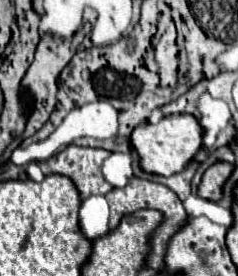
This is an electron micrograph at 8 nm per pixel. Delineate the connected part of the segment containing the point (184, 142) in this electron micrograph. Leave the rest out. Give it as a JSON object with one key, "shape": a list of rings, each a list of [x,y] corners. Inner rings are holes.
{"shape":[[[176,114],[176,116],[162,118],[158,124],[140,124],[132,132],[130,142],[138,150],[140,166],[144,172],[172,176],[184,170],[194,160],[194,156],[202,150],[202,138],[204,138],[204,130],[200,130],[200,122],[196,122],[196,116]]]}

